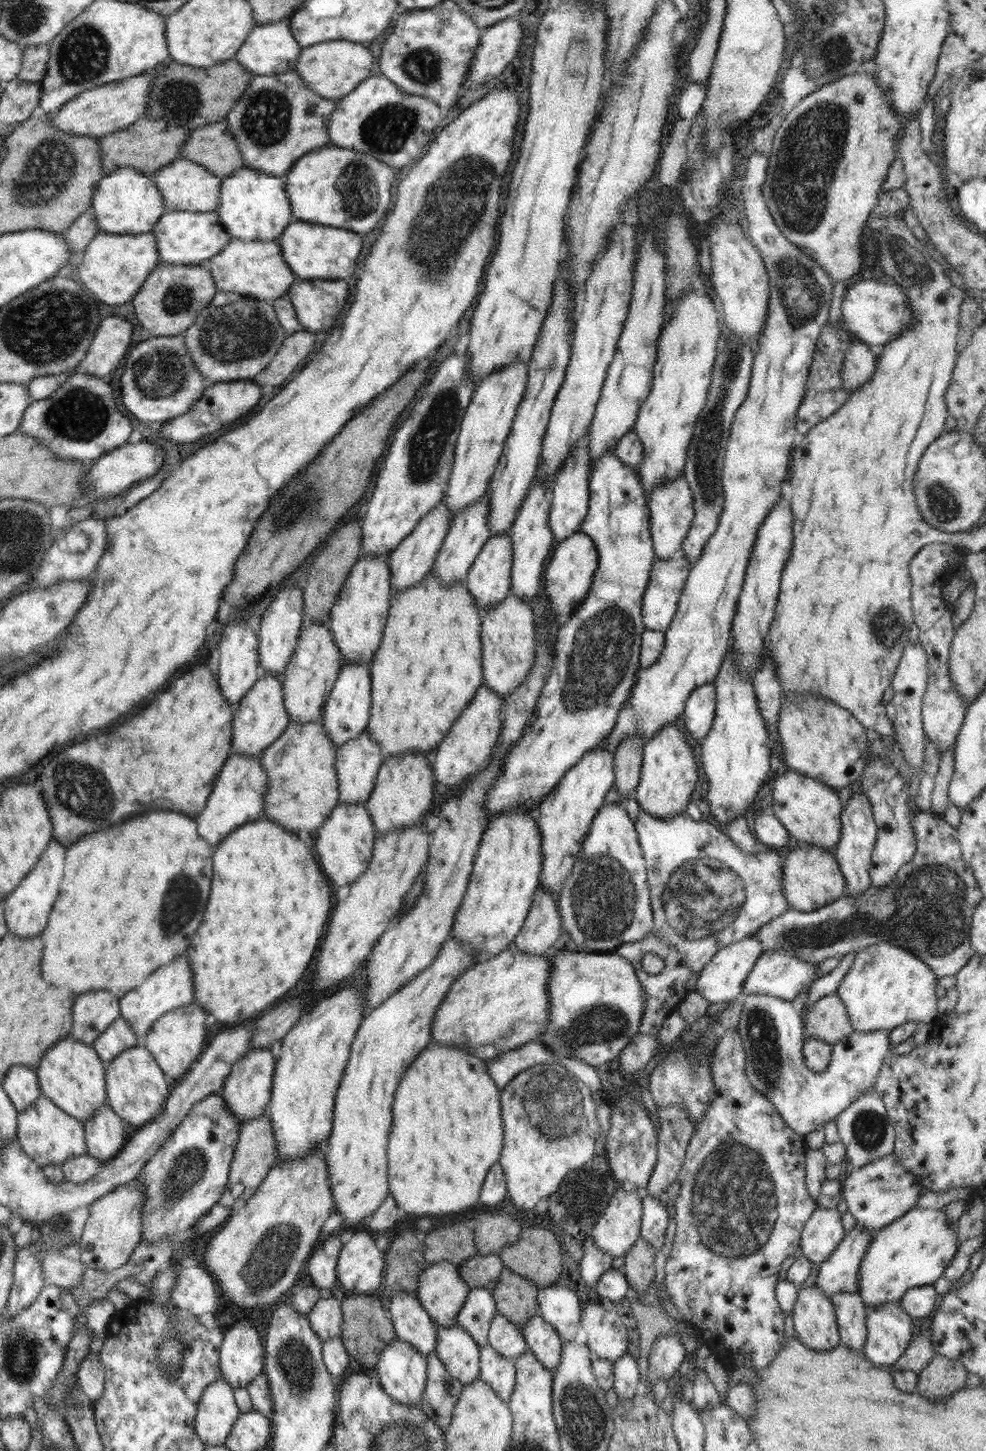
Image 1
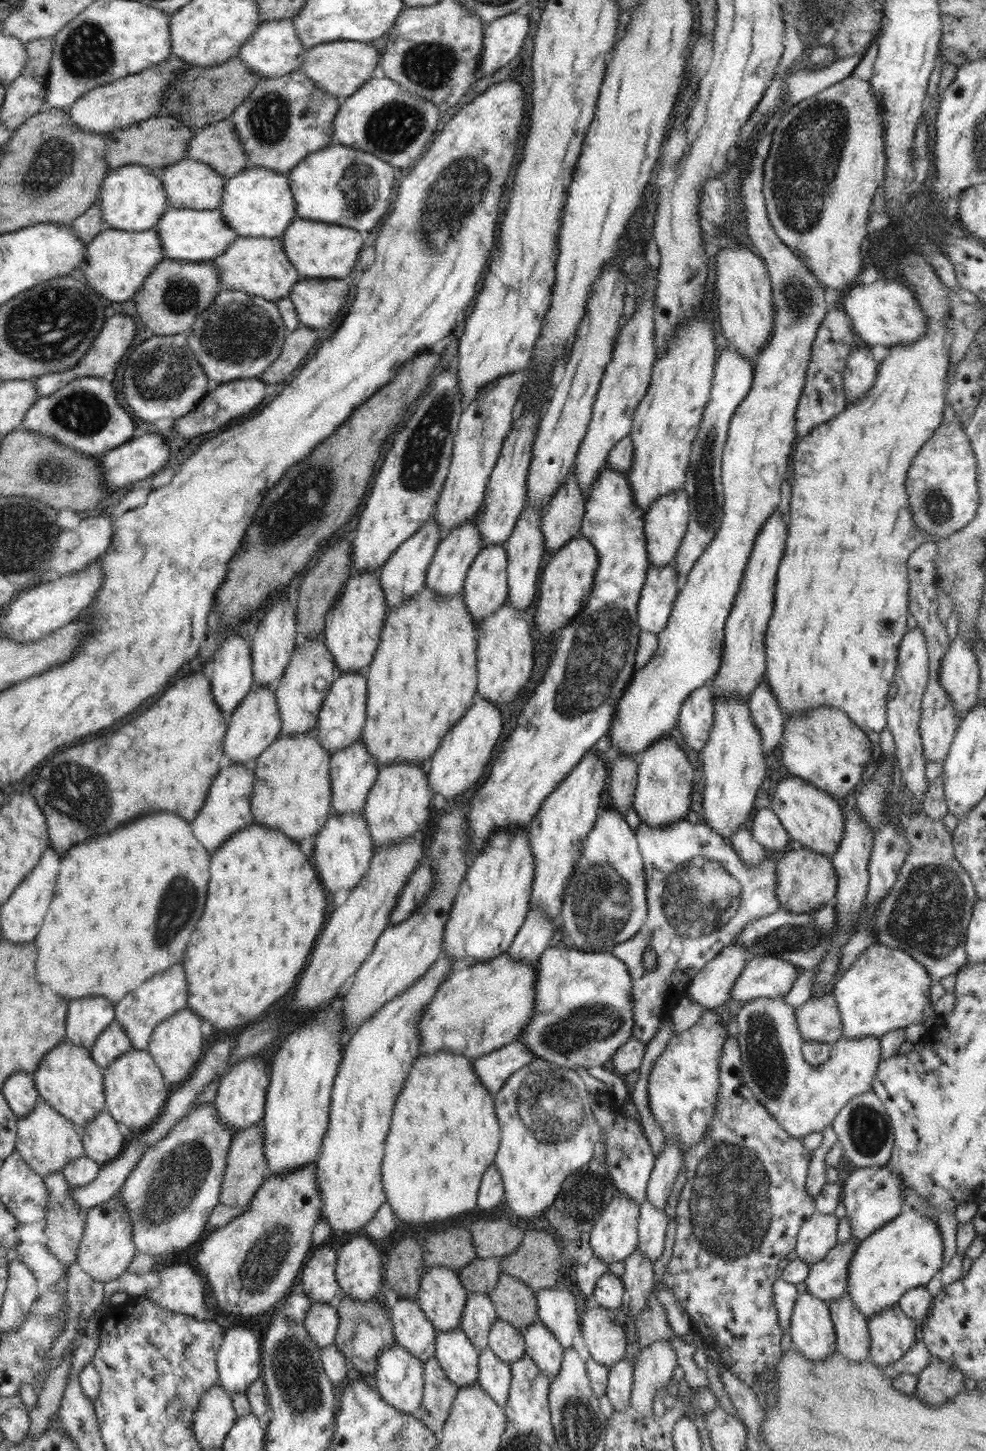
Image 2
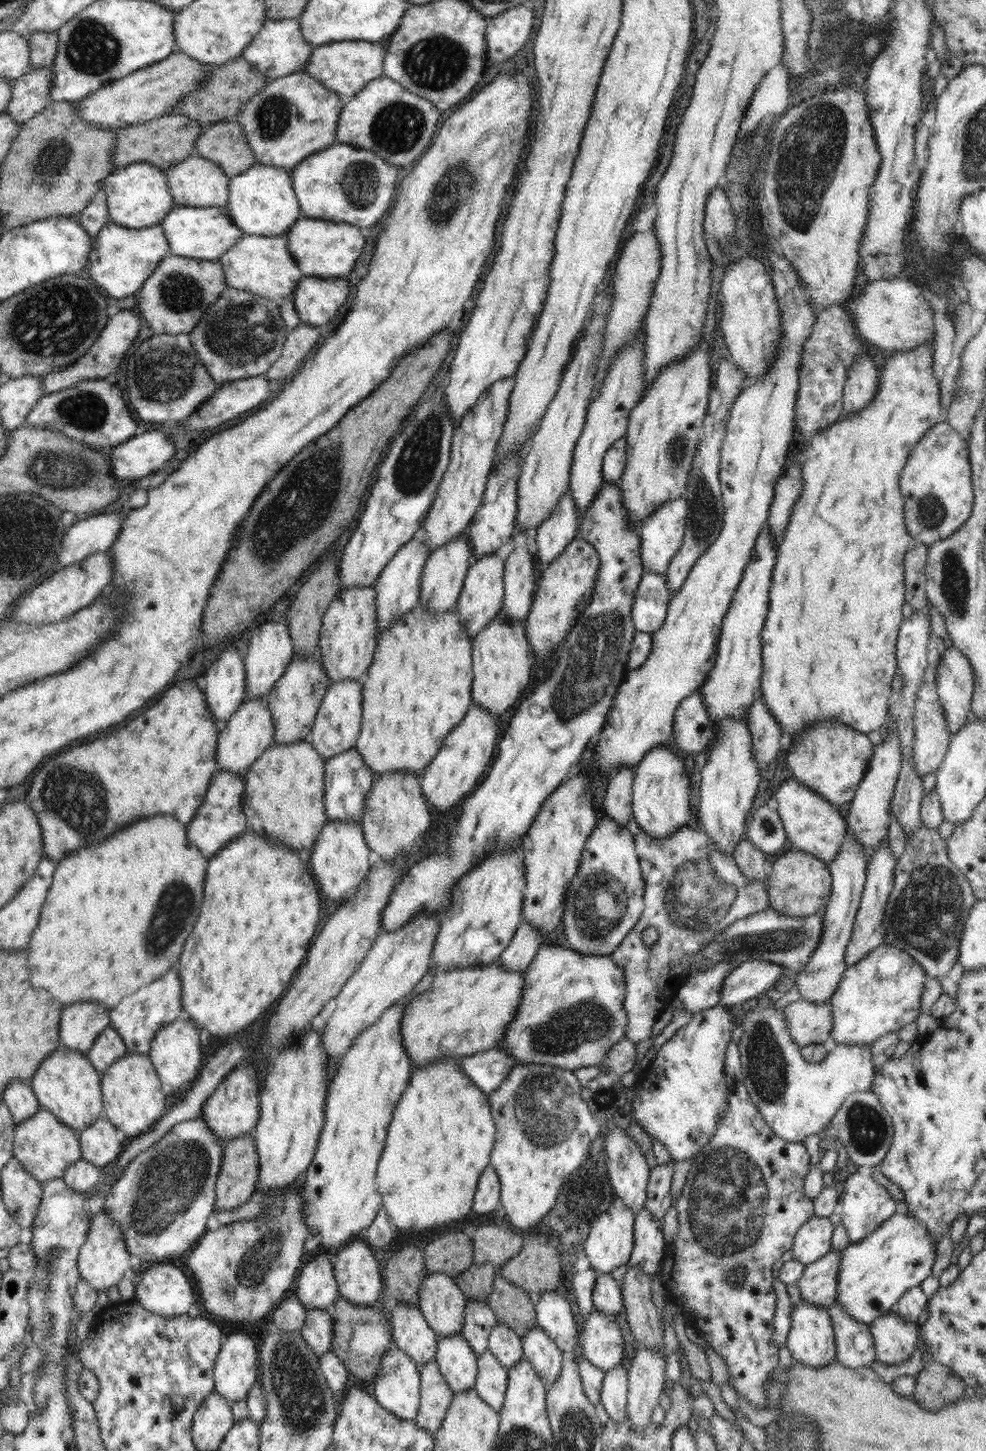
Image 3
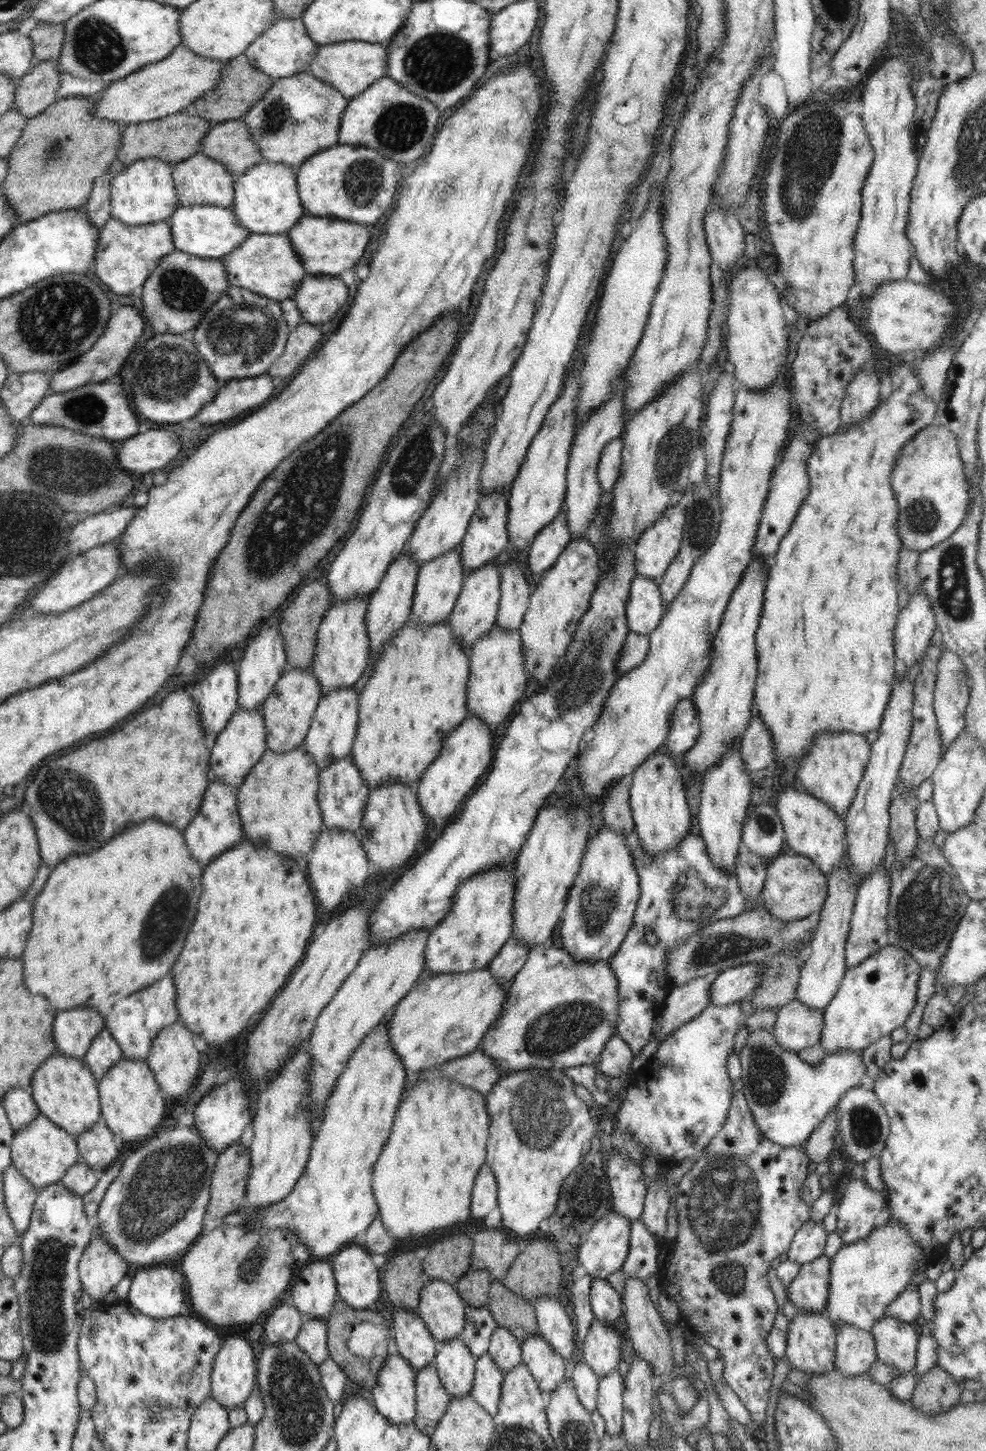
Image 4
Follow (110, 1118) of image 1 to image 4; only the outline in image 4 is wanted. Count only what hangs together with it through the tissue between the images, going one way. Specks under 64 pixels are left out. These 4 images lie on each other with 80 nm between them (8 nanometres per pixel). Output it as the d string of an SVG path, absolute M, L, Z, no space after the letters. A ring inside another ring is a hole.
M101 1116L88 1130L76 1136L80 1162L101 1173L113 1166L122 1152L114 1145L114 1133Z

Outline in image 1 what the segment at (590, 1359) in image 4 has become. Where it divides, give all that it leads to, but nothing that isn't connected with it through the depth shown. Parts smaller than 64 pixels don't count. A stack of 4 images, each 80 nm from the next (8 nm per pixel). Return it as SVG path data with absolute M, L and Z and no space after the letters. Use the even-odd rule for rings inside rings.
M587 1304L582 1308L581 1326L588 1336L586 1344L600 1360L610 1360L614 1362L617 1358L626 1354L628 1350L628 1334L626 1328L621 1324L616 1311L606 1310L602 1304Z

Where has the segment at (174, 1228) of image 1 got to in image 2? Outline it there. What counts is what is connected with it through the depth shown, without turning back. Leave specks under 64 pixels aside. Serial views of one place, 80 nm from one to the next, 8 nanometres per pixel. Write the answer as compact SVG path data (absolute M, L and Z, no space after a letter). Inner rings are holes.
M205 1102L192 1107L187 1115L171 1126L158 1144L154 1144L141 1156L117 1192L132 1221L133 1241L138 1252L164 1259L171 1253L186 1250L200 1238L200 1234L208 1226L210 1213L220 1202L221 1180L233 1136L234 1132L223 1125L214 1105Z

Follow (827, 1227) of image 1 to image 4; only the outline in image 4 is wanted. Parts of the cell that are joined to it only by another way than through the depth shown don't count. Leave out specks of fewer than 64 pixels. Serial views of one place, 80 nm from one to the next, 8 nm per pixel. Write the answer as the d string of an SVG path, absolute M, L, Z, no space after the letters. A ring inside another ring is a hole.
M812 1220L804 1223L794 1235L790 1243L788 1252L788 1261L803 1266L806 1263L816 1260L824 1255L824 1246L826 1246L826 1237L828 1233L822 1225L822 1221L814 1222Z

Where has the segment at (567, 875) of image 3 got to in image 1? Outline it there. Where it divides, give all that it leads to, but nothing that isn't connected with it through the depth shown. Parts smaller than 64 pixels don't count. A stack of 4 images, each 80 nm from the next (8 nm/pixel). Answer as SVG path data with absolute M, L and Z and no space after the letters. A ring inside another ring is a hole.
M603 743L588 751L566 772L554 791L546 795L542 803L533 809L534 820L542 832L542 870L539 890L551 890L560 894L567 875L572 872L576 858L581 853L592 821L603 806L606 794L614 786L614 759Z

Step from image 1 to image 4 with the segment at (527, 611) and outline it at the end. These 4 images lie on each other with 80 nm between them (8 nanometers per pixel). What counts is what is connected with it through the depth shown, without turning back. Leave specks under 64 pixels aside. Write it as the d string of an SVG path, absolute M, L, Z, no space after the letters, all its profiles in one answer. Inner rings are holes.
M495 626L479 638L470 650L470 678L467 682L467 709L494 731L522 700L528 682L522 641L518 630L504 630Z

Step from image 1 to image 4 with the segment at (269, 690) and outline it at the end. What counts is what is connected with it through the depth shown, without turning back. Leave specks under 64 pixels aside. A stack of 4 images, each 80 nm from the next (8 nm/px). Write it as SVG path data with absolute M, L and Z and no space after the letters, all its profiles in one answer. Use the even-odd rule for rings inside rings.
M260 707L255 710L238 708L215 739L209 762L210 782L240 787L245 777L250 773L250 769L266 752L266 733L265 720L261 715Z

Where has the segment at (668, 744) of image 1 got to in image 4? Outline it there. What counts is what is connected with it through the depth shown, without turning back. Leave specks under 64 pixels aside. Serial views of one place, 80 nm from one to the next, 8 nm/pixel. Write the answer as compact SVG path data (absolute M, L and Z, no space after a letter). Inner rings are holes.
M657 751L636 768L632 775L630 811L642 849L650 856L655 856L678 847L678 841L686 837L692 824L685 794L687 779L679 760L670 757L668 753Z

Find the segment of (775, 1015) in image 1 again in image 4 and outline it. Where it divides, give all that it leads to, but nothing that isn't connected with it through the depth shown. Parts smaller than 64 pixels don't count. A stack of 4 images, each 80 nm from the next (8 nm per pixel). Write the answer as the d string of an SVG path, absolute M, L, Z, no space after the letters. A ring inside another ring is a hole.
M756 1029L749 1033L746 1044L739 1055L742 1073L742 1092L752 1113L758 1130L772 1142L780 1146L801 1147L818 1123L834 1111L838 1101L847 1090L860 1086L861 1078L867 1075L863 1063L864 1051L844 1051L825 1055L823 1062L812 1066L804 1062L798 1054L784 1049L773 1036L773 1029Z

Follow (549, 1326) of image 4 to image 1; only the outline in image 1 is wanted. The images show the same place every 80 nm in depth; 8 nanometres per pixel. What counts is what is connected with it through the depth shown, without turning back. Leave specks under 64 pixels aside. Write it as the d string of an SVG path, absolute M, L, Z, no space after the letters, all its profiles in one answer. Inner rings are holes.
M555 1285L538 1292L538 1315L550 1324L562 1341L574 1341L581 1325L582 1308L578 1296Z

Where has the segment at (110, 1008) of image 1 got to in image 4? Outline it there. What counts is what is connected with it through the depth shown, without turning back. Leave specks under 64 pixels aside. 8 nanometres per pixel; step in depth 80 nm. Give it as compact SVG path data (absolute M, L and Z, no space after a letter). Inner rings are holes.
M78 1007L54 1018L53 1039L57 1054L82 1059L92 1039L105 1028L105 1017L95 1008Z

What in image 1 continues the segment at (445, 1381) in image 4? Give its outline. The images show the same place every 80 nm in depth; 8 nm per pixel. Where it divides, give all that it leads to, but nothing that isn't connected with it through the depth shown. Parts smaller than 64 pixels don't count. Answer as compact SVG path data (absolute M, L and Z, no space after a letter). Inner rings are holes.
M438 1326L434 1351L446 1370L462 1384L479 1378L480 1346L464 1328Z

